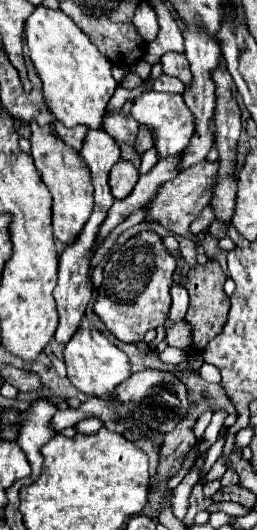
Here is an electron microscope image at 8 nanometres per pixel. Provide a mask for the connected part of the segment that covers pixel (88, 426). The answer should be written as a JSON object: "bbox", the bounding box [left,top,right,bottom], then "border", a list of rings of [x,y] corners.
{"bbox":[75,418,103,434],"border":[[[85,418],[85,420],[81,420],[75,428],[77,428],[79,434],[95,434],[101,426],[103,426],[101,420],[97,420],[97,418]]]}

